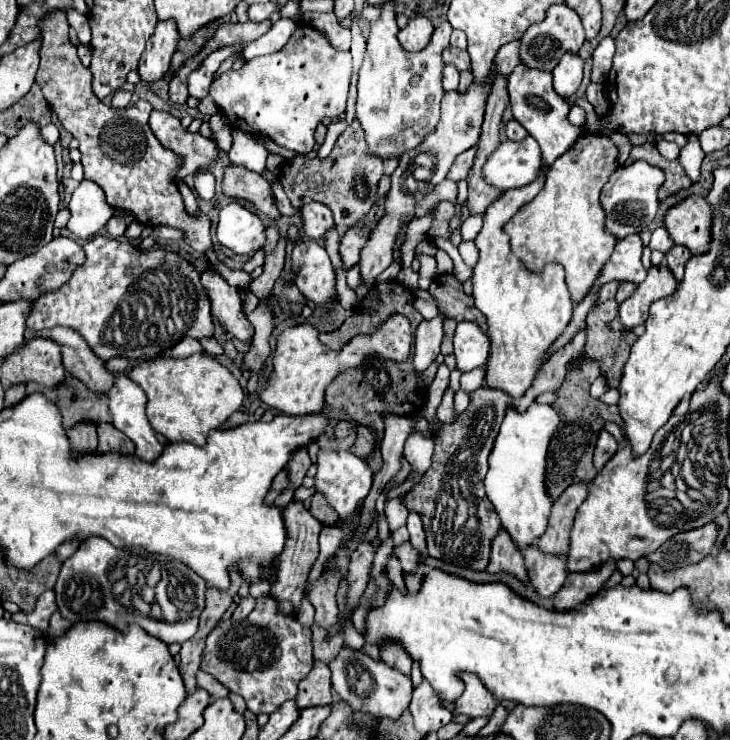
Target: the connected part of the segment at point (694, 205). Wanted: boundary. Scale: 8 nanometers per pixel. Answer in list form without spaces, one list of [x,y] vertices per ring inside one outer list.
[[[693,195],[683,203],[671,207],[665,215],[665,229],[675,245],[687,247],[693,255],[707,253],[711,243],[713,211],[707,199]]]

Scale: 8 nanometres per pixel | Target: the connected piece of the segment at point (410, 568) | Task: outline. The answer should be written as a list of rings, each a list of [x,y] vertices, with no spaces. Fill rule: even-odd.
[[[409,541],[403,543],[403,545],[397,545],[393,553],[399,559],[399,563],[403,567],[403,573],[413,573],[417,569],[417,565],[423,561],[421,551],[415,551],[415,547],[411,547]]]

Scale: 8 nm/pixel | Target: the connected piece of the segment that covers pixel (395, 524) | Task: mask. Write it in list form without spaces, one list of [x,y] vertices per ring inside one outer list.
[[[397,497],[397,499],[389,499],[389,501],[385,501],[385,515],[387,515],[389,531],[393,533],[393,531],[397,531],[399,527],[405,525],[409,511],[407,511],[403,499]]]

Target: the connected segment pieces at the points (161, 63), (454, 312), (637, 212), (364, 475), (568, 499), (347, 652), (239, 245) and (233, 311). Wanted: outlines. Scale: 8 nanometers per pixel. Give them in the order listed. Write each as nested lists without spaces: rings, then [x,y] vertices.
[[[159,21],[141,57],[141,65],[139,65],[141,81],[153,83],[153,81],[159,81],[167,73],[171,57],[177,51],[177,41],[179,41],[179,35],[177,35],[175,23]]]
[[[446,274],[434,279],[429,287],[429,293],[435,297],[441,315],[459,321],[479,323],[483,333],[487,333],[485,317],[473,305],[473,299],[463,293],[463,286],[457,283],[453,274]]]
[[[635,161],[611,175],[611,179],[601,191],[601,205],[607,213],[607,229],[617,239],[623,239],[631,233],[641,233],[655,219],[659,207],[657,191],[663,185],[663,181],[665,181],[665,173],[659,167],[649,165],[647,161]]]
[[[319,449],[317,453],[317,475],[315,475],[315,489],[321,491],[329,505],[341,515],[349,515],[355,511],[357,501],[365,499],[369,489],[371,489],[371,481],[373,481],[373,471],[367,467],[365,461],[361,461],[359,457],[355,457],[349,451],[327,451],[327,449]]]
[[[575,483],[563,491],[563,495],[555,501],[553,511],[549,515],[547,531],[537,541],[537,547],[543,553],[563,557],[569,551],[569,531],[573,527],[573,519],[577,515],[579,505],[587,497],[587,485]]]
[[[345,647],[339,651],[339,655],[329,663],[329,669],[333,673],[333,689],[341,695],[343,701],[347,701],[355,711],[367,711],[377,717],[399,717],[411,701],[411,679],[403,675],[401,671],[395,671],[395,667],[387,667],[381,659],[371,659],[369,655],[355,651],[351,647]]]
[[[235,201],[219,211],[215,235],[223,247],[237,255],[249,255],[265,247],[263,221]]]
[[[205,271],[201,275],[201,283],[211,299],[213,315],[227,325],[227,331],[233,337],[237,337],[241,341],[251,341],[253,325],[247,321],[247,317],[241,309],[239,289],[227,285],[227,281],[213,271]]]

